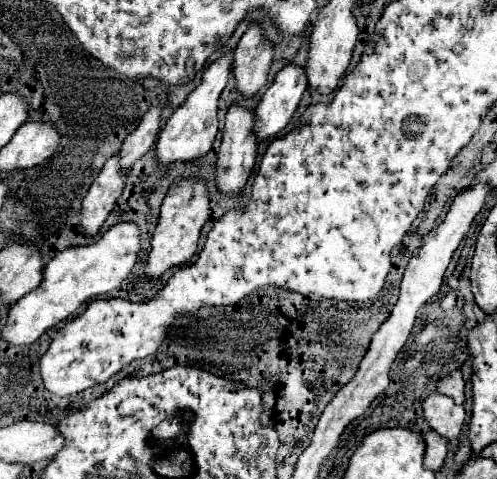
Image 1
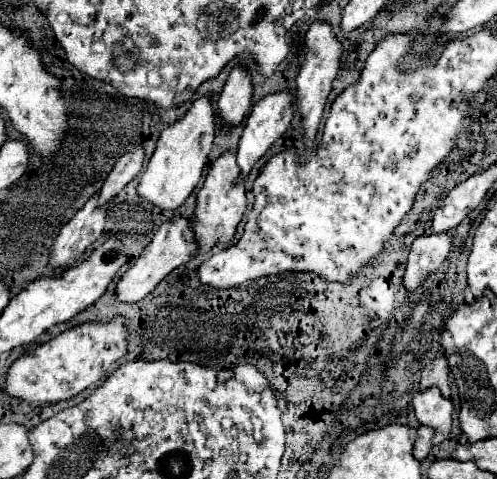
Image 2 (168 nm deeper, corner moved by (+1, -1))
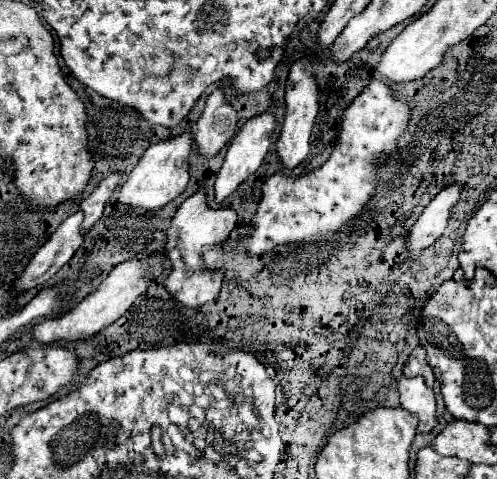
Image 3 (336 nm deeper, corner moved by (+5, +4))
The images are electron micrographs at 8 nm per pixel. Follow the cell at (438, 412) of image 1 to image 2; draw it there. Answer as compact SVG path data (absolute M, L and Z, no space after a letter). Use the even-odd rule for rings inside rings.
M422 389L412 399L414 415L422 425L432 427L436 433L450 435L452 427L452 403L440 395L440 389Z

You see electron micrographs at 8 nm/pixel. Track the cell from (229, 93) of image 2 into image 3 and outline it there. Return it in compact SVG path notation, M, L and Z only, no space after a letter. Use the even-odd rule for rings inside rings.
M216 88L208 96L206 108L200 120L196 122L194 142L198 144L202 154L214 156L226 142L234 138L236 124L238 124L238 112L226 100L224 88Z

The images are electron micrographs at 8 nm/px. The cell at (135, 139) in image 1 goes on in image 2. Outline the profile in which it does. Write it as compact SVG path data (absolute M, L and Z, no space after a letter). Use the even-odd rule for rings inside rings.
M134 147L126 155L122 155L116 161L114 169L110 171L110 175L106 177L106 181L100 189L98 205L106 205L108 201L112 201L140 173L142 161L144 161L144 149L142 147Z

